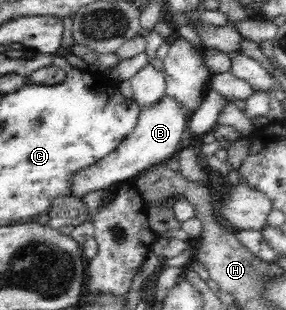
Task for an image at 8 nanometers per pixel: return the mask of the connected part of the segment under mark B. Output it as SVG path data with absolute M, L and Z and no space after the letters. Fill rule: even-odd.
M163 95L159 103L151 107L140 107L140 114L133 131L123 140L115 151L99 159L93 165L79 169L68 183L68 191L71 191L72 199L79 199L87 193L93 193L97 189L111 187L114 183L122 183L133 179L137 175L147 171L153 165L165 163L169 157L179 154L181 139L187 129L191 113L183 108L173 97Z

